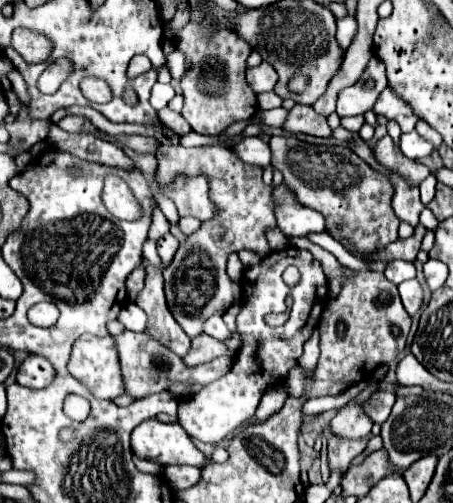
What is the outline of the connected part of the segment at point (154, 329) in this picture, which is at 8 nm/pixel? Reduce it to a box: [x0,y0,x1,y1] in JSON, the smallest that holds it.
[136,259,190,357]

